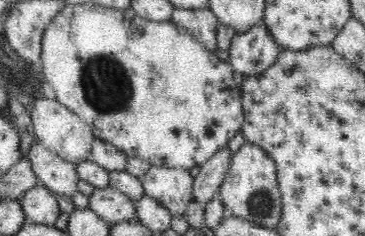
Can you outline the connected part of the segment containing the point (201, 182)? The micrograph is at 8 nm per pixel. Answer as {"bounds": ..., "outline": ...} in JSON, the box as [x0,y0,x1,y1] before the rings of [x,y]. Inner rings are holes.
{"bounds":[192,148,230,205],"outline":[[[221,148],[217,153],[201,165],[201,171],[194,177],[192,186],[193,201],[206,205],[217,197],[221,183],[225,180],[230,166],[230,150]]]}

